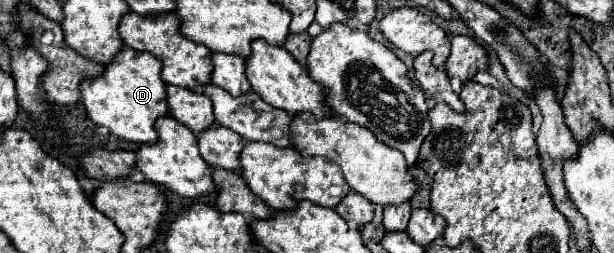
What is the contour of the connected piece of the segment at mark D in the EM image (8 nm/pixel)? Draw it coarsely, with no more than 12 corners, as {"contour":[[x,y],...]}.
{"contour":[[124,48],[82,86],[88,118],[154,144],[168,114],[156,56]]}

